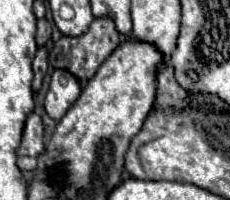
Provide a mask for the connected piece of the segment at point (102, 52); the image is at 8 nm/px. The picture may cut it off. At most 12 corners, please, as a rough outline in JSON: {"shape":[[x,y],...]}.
{"shape":[[93,19],[81,37],[61,37],[55,69],[87,83],[117,49],[111,19]]}

